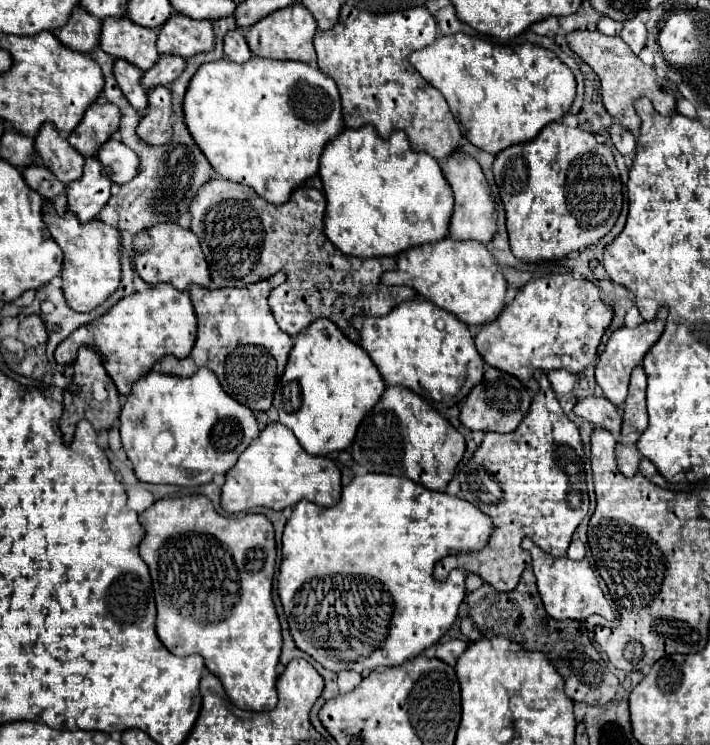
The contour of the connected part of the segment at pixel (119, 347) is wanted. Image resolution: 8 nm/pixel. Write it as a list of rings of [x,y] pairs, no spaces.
[[[153,285],[143,293],[123,297],[105,315],[73,331],[73,335],[69,335],[69,339],[57,347],[55,361],[59,365],[73,363],[77,349],[87,345],[101,355],[117,391],[121,395],[129,395],[133,383],[145,377],[163,355],[175,355],[179,359],[187,357],[195,345],[195,337],[197,315],[189,295],[185,291],[177,291],[171,285]]]

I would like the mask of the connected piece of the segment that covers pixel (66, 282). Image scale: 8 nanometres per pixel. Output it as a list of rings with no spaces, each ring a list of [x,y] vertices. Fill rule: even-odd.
[[[51,201],[43,205],[43,221],[49,233],[53,235],[53,239],[63,249],[61,279],[63,279],[63,293],[65,293],[69,307],[83,313],[83,311],[91,311],[93,307],[99,307],[101,303],[105,303],[121,283],[121,257],[119,257],[121,233],[115,227],[103,223],[101,219],[79,223],[73,211],[67,211],[61,217],[57,215]]]

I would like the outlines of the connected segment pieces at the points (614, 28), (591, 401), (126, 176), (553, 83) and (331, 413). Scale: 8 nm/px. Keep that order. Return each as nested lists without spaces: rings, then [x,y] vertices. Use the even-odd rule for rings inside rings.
[[[603,17],[603,19],[597,23],[597,29],[599,29],[601,33],[605,33],[605,35],[619,35],[619,33],[621,33],[621,27],[623,27],[621,21],[613,21],[613,19],[609,19],[609,17]]]
[[[583,397],[575,405],[575,415],[593,423],[595,427],[607,429],[613,437],[621,433],[621,415],[617,407],[613,407],[605,397]]]
[[[109,139],[105,145],[101,145],[101,149],[97,151],[97,159],[101,159],[101,165],[107,169],[113,183],[119,185],[129,183],[139,171],[137,153],[117,139]]]
[[[455,33],[441,37],[429,47],[409,55],[409,61],[421,73],[421,77],[429,81],[437,91],[441,91],[441,95],[447,99],[453,115],[461,123],[461,131],[467,141],[493,155],[515,143],[535,139],[547,123],[561,121],[575,99],[575,77],[569,67],[563,65],[549,49],[528,42],[509,47],[489,43],[481,37]]]
[[[317,319],[295,337],[273,405],[277,407],[279,423],[295,433],[305,451],[329,455],[353,443],[361,419],[373,409],[383,391],[385,381],[363,347],[349,341],[333,321]]]

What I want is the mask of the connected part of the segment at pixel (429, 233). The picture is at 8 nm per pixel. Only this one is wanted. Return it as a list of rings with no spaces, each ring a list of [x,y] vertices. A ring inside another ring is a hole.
[[[373,127],[345,129],[337,139],[325,145],[319,177],[327,199],[325,209],[325,235],[345,255],[371,259],[395,257],[401,251],[417,245],[437,243],[449,235],[449,221],[453,213],[453,191],[437,163],[425,151],[415,151],[405,131],[395,131],[387,141],[381,139]]]

